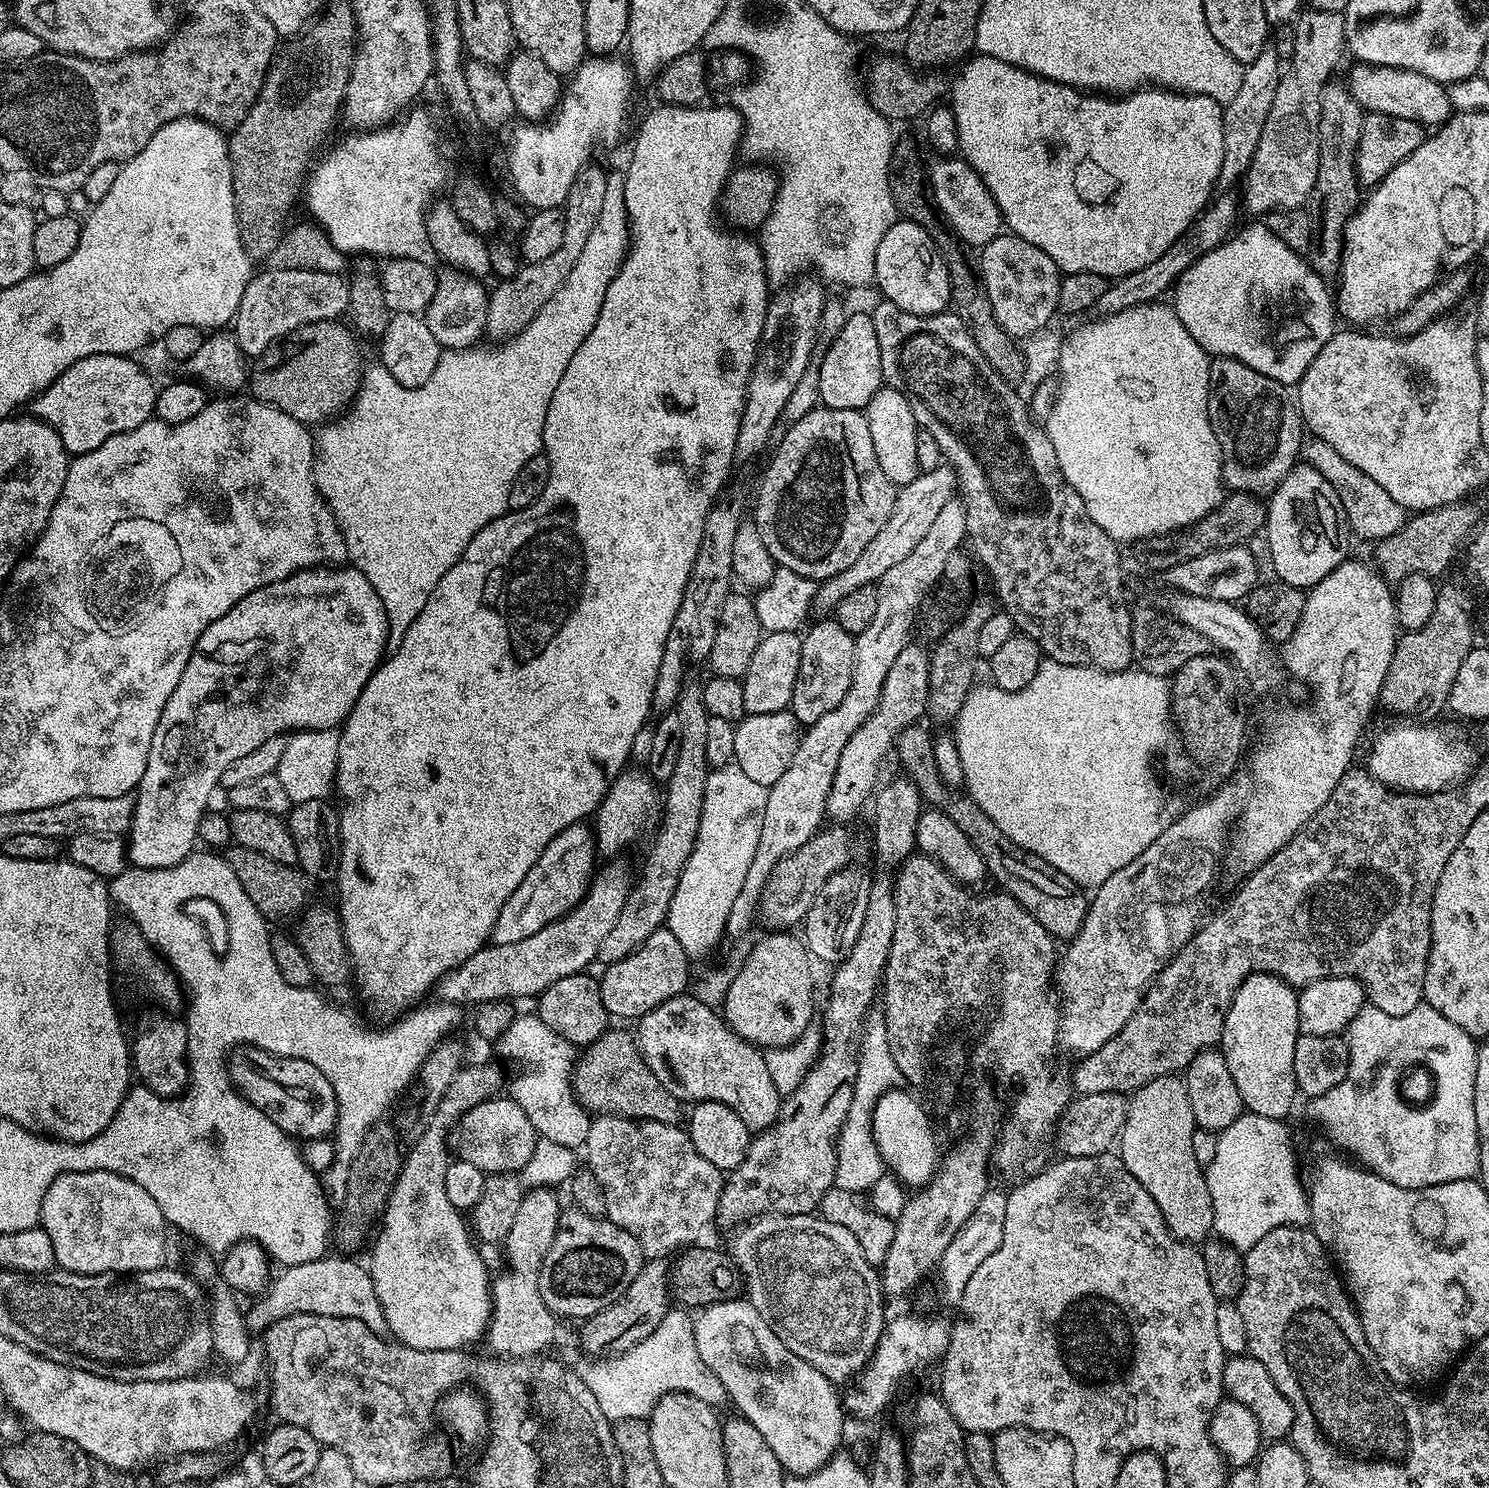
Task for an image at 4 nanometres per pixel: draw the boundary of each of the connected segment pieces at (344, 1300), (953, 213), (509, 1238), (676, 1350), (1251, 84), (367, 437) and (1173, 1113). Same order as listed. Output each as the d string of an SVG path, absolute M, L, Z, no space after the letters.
M323 1256L314 1262L290 1264L283 1269L280 1277L268 1284L266 1291L257 1299L252 1309L243 1313L249 1333L263 1334L270 1325L286 1318L290 1314L312 1313L315 1316L350 1317L364 1322L370 1330L378 1333L387 1331L385 1315L381 1303L374 1291L372 1275L369 1269L354 1261L351 1257L330 1258Z
M936 158L932 165L927 165L926 179L933 189L938 190L938 203L944 219L965 245L973 244L976 250L989 244L993 238L1001 235L1002 217L990 190L982 182L967 160L963 158Z
M533 1188L525 1191L522 1198L522 1206L518 1206L518 1215L514 1217L514 1223L510 1234L506 1234L502 1245L502 1256L508 1259L508 1268L512 1272L504 1272L500 1277L492 1280L492 1319L488 1321L486 1341L493 1348L493 1353L504 1358L519 1358L521 1356L538 1356L552 1344L556 1336L556 1323L558 1317L546 1306L546 1302L540 1293L540 1267L554 1242L554 1234L560 1229L560 1214L562 1205L555 1196L556 1192L549 1188Z
M680 1306L669 1310L666 1318L658 1322L658 1330L654 1330L650 1338L642 1338L642 1342L635 1344L630 1351L597 1359L592 1365L575 1365L574 1370L584 1379L590 1394L598 1398L602 1414L613 1422L626 1418L647 1418L667 1392L685 1392L713 1406L720 1406L726 1400L722 1382L699 1357L693 1317Z
M1266 46L1254 62L1246 65L1242 74L1242 86L1238 94L1230 98L1230 102L1223 105L1222 118L1222 170L1220 171L1219 187L1231 189L1248 172L1250 162L1254 158L1254 150L1258 150L1258 138L1262 138L1262 126L1266 126L1266 118L1270 114L1270 105L1274 103L1274 94L1278 91L1278 82L1282 71L1282 60L1276 57L1272 46Z
M612 170L608 172L606 195L602 202L602 211L598 213L598 223L590 233L590 238L586 241L578 262L574 262L574 266L571 267L570 274L566 274L562 286L558 286L558 290L554 290L550 302L546 302L546 306L542 306L542 310L538 310L534 322L530 322L530 326L526 326L526 330L522 330L522 334L518 334L513 340L505 340L495 346L488 346L492 348L473 346L445 351L434 369L434 374L430 375L430 380L424 386L418 386L417 389L400 386L391 377L389 370L384 368L380 362L374 362L369 368L367 365L360 377L360 389L356 391L356 398L347 411L337 415L331 422L325 423L315 433L316 458L312 462L312 473L316 479L316 485L342 530L342 538L346 542L351 567L366 574L366 578L370 578L370 586L374 586L374 590L378 590L378 598L382 598L382 606L386 610L388 619L389 649L395 650L402 642L406 630L410 630L410 622L414 622L414 618L418 618L418 614L422 614L422 606L426 606L430 594L434 594L434 586L438 586L438 582L442 582L442 574L446 574L446 570L450 570L450 566L454 566L454 562L458 562L462 558L466 546L470 546L470 538L474 538L474 534L478 534L478 530L482 530L482 526L494 522L499 516L509 511L510 486L514 486L514 478L518 478L518 470L522 470L522 466L526 466L526 462L530 462L530 458L541 455L544 447L546 410L550 406L550 398L554 398L554 390L558 390L558 382L562 382L562 374L566 374L566 366L570 366L570 358L574 358L578 346L582 346L582 342L586 342L586 334L590 334L590 330L594 330L594 326L598 322L598 310L602 310L602 302L606 298L608 283L614 278L614 274L619 272L624 256L628 252L629 243L628 211L624 205L624 176Z
M1175 1075L1159 1076L1131 1093L1124 1114L1124 1129L1118 1137L1118 1155L1126 1170L1154 1198L1173 1236L1189 1242L1209 1239L1214 1222L1205 1169L1194 1158L1193 1136L1197 1130L1183 1079Z

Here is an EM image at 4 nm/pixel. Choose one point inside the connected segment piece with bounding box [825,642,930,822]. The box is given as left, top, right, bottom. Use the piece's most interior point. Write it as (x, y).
(904, 698)

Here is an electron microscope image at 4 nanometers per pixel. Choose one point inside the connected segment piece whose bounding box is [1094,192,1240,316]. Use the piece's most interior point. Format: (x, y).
(1214, 225)

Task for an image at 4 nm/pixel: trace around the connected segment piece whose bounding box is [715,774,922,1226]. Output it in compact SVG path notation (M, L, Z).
M904 774L898 775L897 780L892 780L889 784L881 783L878 791L874 796L874 804L876 800L876 860L881 864L882 867L877 870L876 876L871 877L868 885L868 901L866 902L866 918L862 918L862 930L858 934L858 942L854 942L854 946L850 950L850 954L845 960L841 960L839 964L835 965L834 971L836 972L832 976L832 981L828 984L828 1005L824 1008L824 1024L822 1023L822 1051L816 1058L815 1064L808 1069L808 1073L802 1078L802 1082L799 1086L794 1089L793 1092L787 1093L783 1097L780 1109L776 1115L776 1121L772 1123L769 1128L765 1128L764 1131L755 1133L751 1137L748 1149L746 1150L746 1158L742 1158L742 1162L733 1168L731 1172L727 1173L726 1179L723 1181L723 1188L721 1190L721 1198L717 1204L717 1212L715 1219L721 1221L724 1224L732 1224L731 1226L739 1226L752 1219L753 1216L767 1216L771 1213L777 1212L783 1216L806 1216L815 1213L820 1207L822 1198L833 1188L835 1182L835 1150L836 1150L836 1135L840 1132L840 1127L844 1125L844 1119L846 1114L850 1110L852 1105L852 1098L854 1095L854 1085L856 1082L856 1069L858 1067L858 1044L862 1025L865 1023L866 1017L869 1015L868 1007L872 1004L872 998L876 992L878 992L878 983L882 978L882 969L888 961L888 947L892 941L892 935L894 934L894 918L896 917L896 911L894 910L894 872L893 870L899 869L900 865L908 859L909 856L913 855L917 851L916 847L916 823L920 820L920 814L922 811L922 801L920 799L920 792L916 788L916 783L909 780Z

